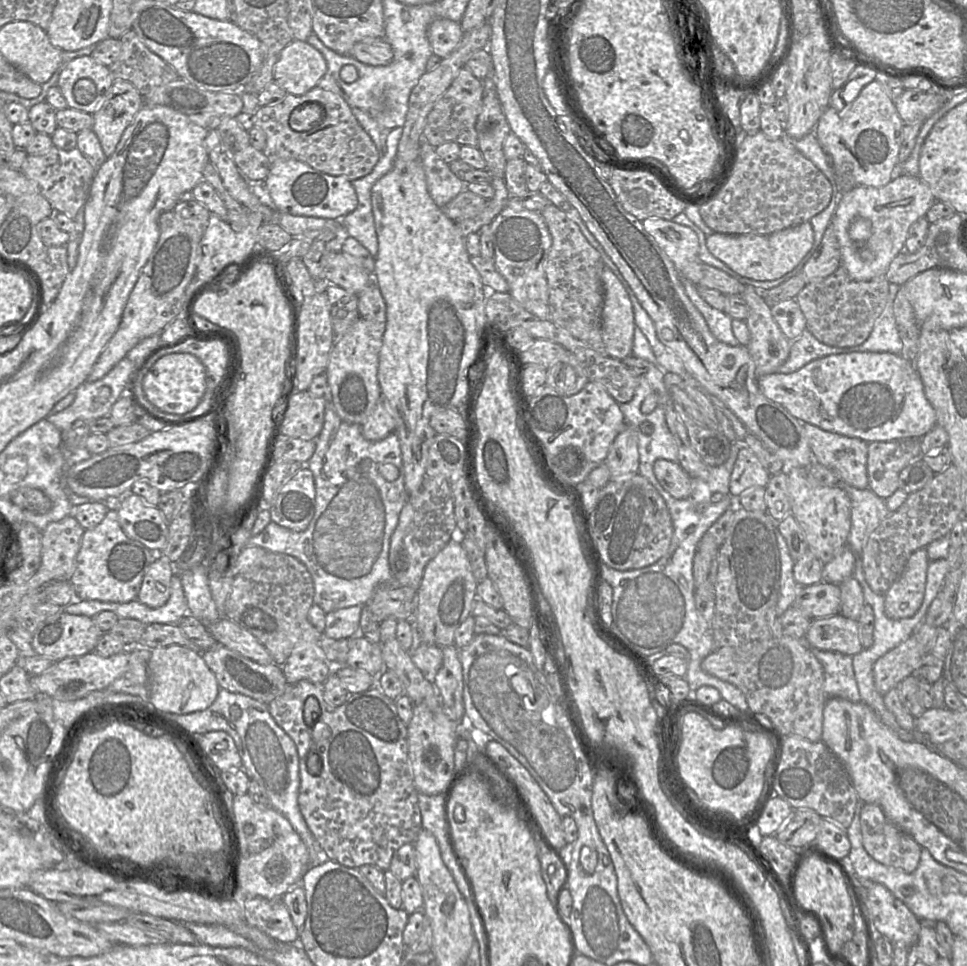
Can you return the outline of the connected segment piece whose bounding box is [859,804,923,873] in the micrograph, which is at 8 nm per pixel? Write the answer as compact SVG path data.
M864 804L860 810L862 845L875 861L909 873L919 864L922 847L885 816L880 806Z

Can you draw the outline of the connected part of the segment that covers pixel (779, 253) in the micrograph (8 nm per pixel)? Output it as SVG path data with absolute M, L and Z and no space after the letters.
M809 222L770 235L728 235L714 232L707 236L710 253L735 274L756 281L772 281L795 269L807 256L814 244L814 230Z

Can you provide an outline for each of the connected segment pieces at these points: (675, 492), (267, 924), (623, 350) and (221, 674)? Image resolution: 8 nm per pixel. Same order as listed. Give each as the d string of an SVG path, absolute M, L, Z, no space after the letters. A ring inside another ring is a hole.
M657 460L654 474L660 485L676 499L687 499L692 493L692 477L678 462Z
M282 897L246 898L243 901L246 922L282 944L297 944L299 928L295 926Z
M609 268L603 270L601 280L607 290L601 315L604 351L623 360L632 355L637 328L633 305L626 288Z
M216 642L210 650L202 651L202 656L209 669L214 673L221 689L248 696L265 704L281 696L288 685L281 666L275 663L260 664L220 643Z

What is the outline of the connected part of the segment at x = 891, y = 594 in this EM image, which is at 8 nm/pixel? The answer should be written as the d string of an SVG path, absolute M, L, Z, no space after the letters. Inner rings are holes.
M925 548L911 554L900 577L884 594L888 617L902 619L917 613L924 599L929 563Z

